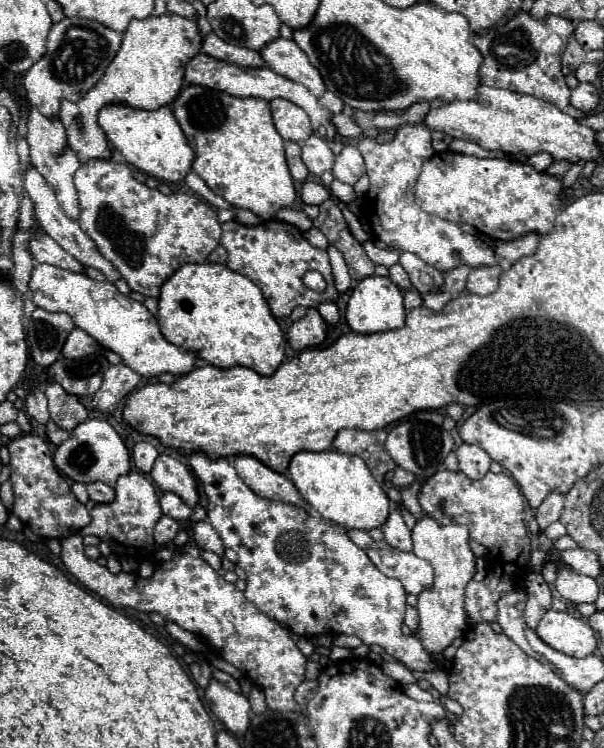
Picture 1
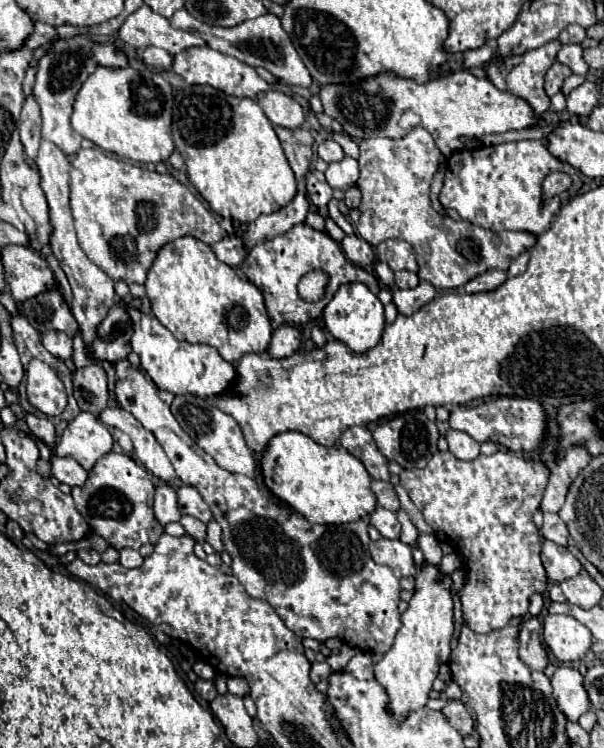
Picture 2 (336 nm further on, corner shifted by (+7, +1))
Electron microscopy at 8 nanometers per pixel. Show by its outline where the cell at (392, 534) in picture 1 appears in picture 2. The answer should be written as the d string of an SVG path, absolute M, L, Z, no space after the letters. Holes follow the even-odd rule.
M376 507L370 513L370 525L374 525L380 531L380 535L386 539L398 539L400 537L400 523L398 523L394 511L388 511L384 507Z

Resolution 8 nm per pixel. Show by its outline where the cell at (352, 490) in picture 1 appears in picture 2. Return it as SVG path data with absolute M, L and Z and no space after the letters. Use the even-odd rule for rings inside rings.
M298 431L274 435L262 451L260 471L264 485L310 523L342 525L358 519L368 519L376 509L376 497L370 489L370 475L362 461L350 455L344 447L324 447Z

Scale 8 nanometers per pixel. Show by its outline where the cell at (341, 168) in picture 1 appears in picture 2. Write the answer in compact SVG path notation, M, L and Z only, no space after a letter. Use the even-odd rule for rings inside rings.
M344 157L338 163L330 163L326 169L326 179L332 189L350 189L358 181L358 161L352 157Z

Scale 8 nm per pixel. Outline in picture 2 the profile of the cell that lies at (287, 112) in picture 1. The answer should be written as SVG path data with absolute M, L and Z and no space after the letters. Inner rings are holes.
M270 89L266 93L260 93L258 105L262 107L266 117L274 125L280 125L286 129L298 129L304 123L304 111L302 111L300 103L296 103L290 95L282 93L278 89Z

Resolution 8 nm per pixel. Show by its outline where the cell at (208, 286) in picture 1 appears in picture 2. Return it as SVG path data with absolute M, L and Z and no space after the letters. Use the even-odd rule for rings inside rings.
M192 235L178 237L166 243L158 251L146 277L146 295L152 303L152 313L156 315L156 319L166 329L170 329L176 335L176 339L188 341L188 343L212 345L230 363L236 363L246 353L264 353L270 343L272 325L270 325L270 317L266 313L260 289L252 283L246 283L242 277L238 277L236 269L218 261L210 245L198 241Z

